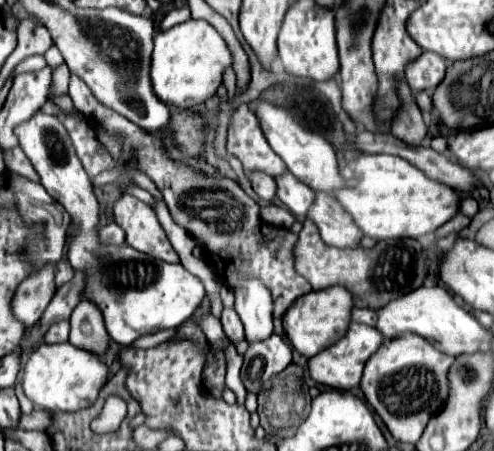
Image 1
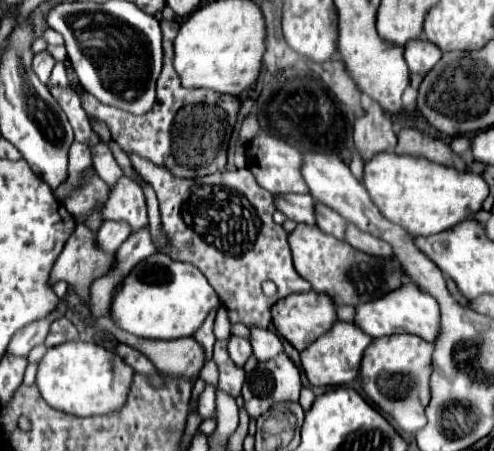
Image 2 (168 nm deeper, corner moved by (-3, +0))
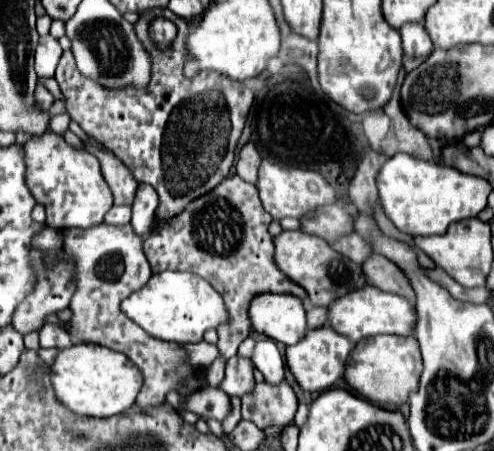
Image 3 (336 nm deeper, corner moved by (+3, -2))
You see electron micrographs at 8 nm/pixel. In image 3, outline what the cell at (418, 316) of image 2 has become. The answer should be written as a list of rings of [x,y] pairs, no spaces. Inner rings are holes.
[[[364,284],[364,288],[336,298],[328,306],[328,320],[330,320],[330,326],[338,334],[346,336],[352,342],[358,342],[358,340],[374,336],[374,334],[410,336],[414,330],[414,324],[416,324],[416,310],[412,308],[412,304],[408,304],[406,298],[394,296],[390,292],[382,292],[370,284]]]

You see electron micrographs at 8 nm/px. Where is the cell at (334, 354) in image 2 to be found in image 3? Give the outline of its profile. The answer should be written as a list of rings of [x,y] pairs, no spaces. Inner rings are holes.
[[[316,328],[316,330],[308,330],[298,344],[286,346],[286,364],[302,390],[322,392],[332,388],[334,382],[342,378],[344,366],[352,348],[354,348],[354,342],[340,336],[332,328]]]

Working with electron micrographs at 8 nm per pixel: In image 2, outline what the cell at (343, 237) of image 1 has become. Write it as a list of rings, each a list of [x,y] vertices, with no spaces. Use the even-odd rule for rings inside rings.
[[[348,222],[346,226],[346,234],[344,240],[356,248],[362,250],[366,254],[376,254],[376,256],[390,256],[392,254],[392,246],[388,242],[384,242],[382,238],[372,236],[370,232],[362,232],[358,226],[354,226],[352,222]]]

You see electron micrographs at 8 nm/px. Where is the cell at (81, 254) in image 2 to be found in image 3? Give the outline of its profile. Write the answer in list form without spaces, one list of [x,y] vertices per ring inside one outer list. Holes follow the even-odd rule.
[[[96,224],[92,228],[68,228],[64,230],[64,248],[76,262],[77,287],[73,299],[80,303],[70,303],[73,316],[69,323],[69,333],[76,342],[92,342],[116,352],[126,354],[144,374],[144,386],[136,398],[140,408],[160,406],[170,390],[180,390],[182,386],[190,392],[200,388],[200,368],[194,368],[188,360],[188,352],[182,344],[156,340],[144,334],[122,310],[120,302],[142,288],[152,272],[150,264],[142,252],[142,236],[138,236],[132,224]]]

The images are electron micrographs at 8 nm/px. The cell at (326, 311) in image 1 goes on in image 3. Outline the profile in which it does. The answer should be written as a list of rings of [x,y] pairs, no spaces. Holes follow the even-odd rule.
[[[258,294],[252,298],[248,316],[252,328],[282,344],[296,344],[306,334],[302,300],[292,294]]]

